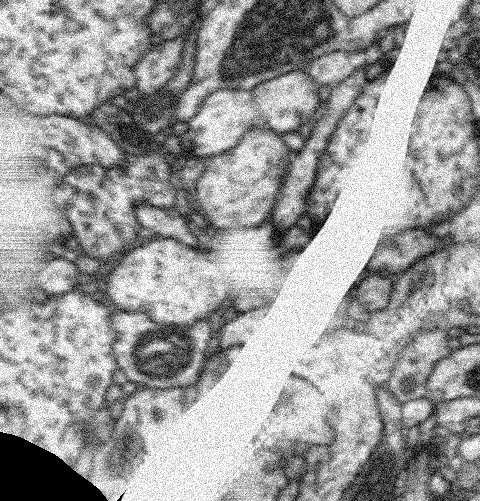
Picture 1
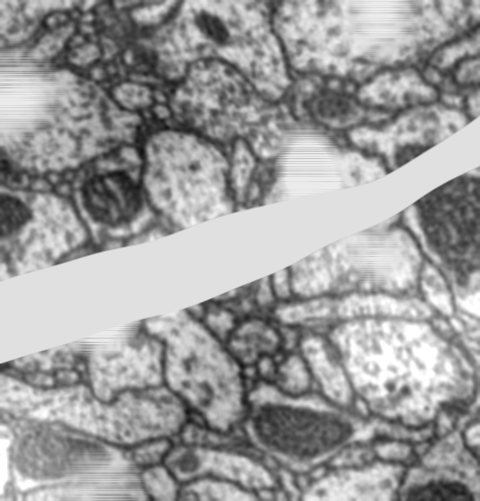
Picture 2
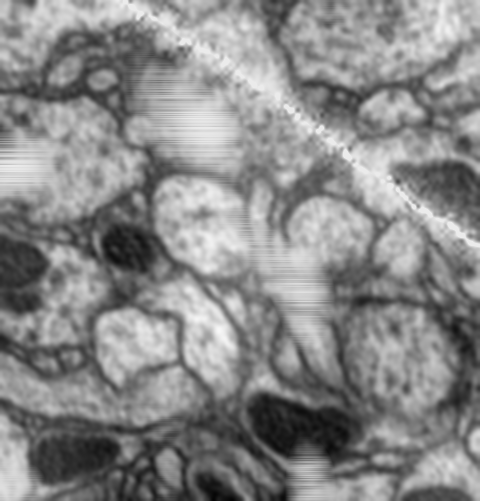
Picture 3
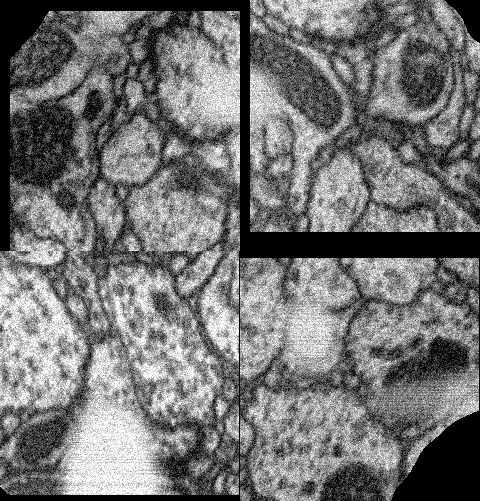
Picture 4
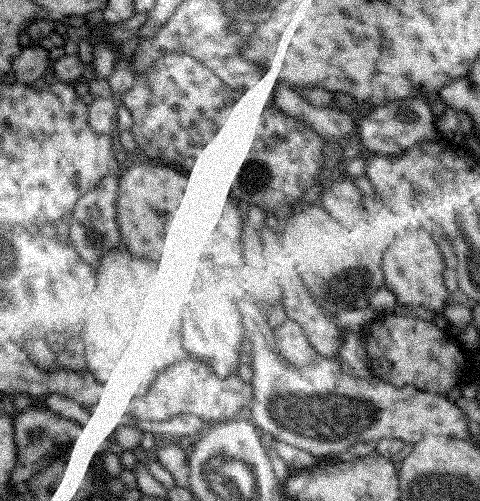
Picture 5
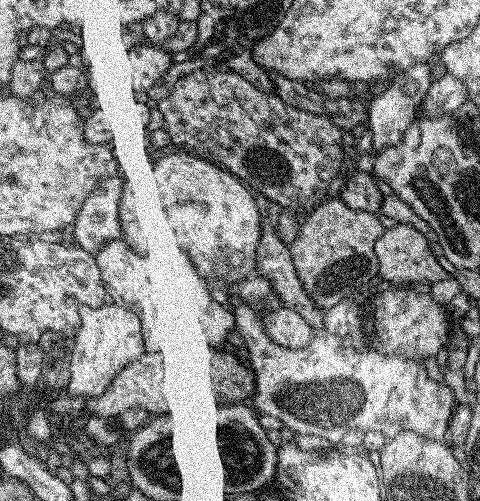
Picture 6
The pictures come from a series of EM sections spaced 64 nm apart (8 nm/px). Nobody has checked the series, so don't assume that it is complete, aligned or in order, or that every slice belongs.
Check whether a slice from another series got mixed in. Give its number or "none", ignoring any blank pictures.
none

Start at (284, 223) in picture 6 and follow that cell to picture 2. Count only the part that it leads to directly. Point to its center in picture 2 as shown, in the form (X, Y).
(281, 276)

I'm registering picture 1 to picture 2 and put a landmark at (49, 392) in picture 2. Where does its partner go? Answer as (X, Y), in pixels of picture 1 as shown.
(308, 490)

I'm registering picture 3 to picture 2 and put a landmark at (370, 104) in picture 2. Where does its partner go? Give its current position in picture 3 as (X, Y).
(370, 119)

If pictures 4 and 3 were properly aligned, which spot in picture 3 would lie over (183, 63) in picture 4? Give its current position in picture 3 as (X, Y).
(425, 355)

